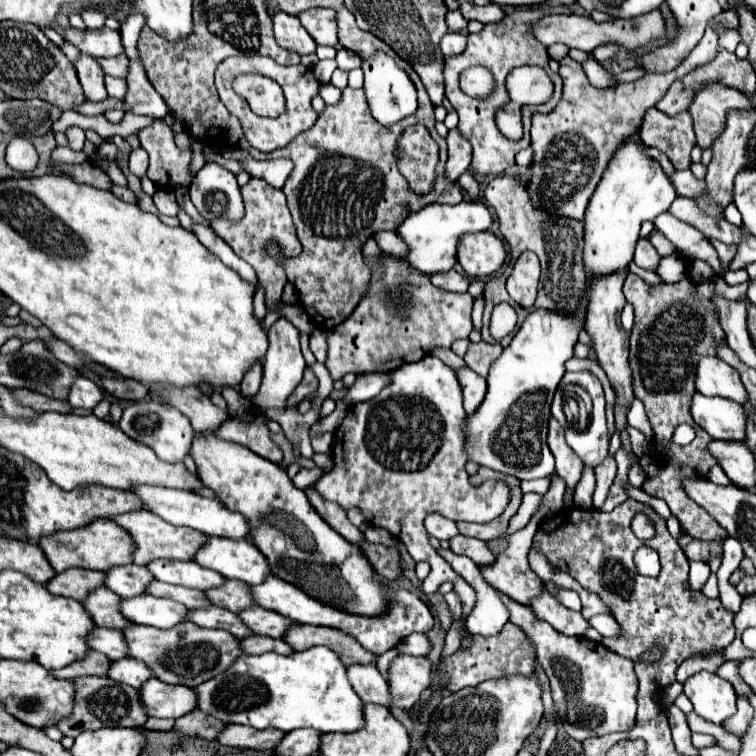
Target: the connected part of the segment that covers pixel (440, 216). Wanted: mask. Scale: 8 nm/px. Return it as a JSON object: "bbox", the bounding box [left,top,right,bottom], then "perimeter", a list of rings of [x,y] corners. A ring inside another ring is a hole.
{"bbox":[395,201,491,277],"perimeter":[[[461,201],[457,205],[433,203],[417,213],[411,213],[395,233],[407,243],[407,253],[401,257],[409,269],[419,271],[427,277],[435,273],[447,273],[457,263],[457,243],[463,233],[485,231],[491,227],[491,211],[481,201]]]}

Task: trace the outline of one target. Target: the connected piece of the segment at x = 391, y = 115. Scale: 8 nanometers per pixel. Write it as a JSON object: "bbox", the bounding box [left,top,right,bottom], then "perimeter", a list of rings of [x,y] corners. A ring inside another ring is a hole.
{"bbox":[361,53,417,127],"perimeter":[[[377,53],[377,55],[373,55],[373,59],[363,61],[361,68],[364,73],[363,89],[365,95],[367,95],[369,111],[371,111],[373,119],[377,119],[377,123],[381,123],[383,127],[391,127],[397,121],[401,121],[401,119],[409,117],[411,113],[415,113],[415,109],[417,109],[415,85],[405,75],[405,71],[401,71],[395,65],[395,61],[389,55]]]}

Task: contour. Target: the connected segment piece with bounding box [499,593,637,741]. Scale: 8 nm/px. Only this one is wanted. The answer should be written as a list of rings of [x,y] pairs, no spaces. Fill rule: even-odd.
[[[499,593],[499,597],[509,611],[509,621],[525,631],[537,651],[537,661],[543,665],[551,681],[551,695],[563,731],[577,741],[615,731],[629,731],[635,723],[637,711],[635,661],[611,653],[601,643],[585,637],[565,637],[549,623],[537,619],[527,605],[521,605],[503,593]]]

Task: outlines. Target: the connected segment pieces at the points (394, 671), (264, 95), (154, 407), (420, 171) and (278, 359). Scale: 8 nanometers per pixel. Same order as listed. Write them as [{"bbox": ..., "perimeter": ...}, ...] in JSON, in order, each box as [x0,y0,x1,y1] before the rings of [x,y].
[{"bbox":[389,655,431,711],"perimeter":[[[397,655],[389,667],[389,693],[393,705],[409,711],[429,687],[431,663],[425,657]]]},{"bbox":[235,75,285,117],"perimeter":[[[241,75],[235,81],[235,91],[243,95],[255,115],[279,117],[285,113],[285,97],[281,87],[261,75]]]},{"bbox":[119,401,195,463],"perimeter":[[[149,401],[149,403],[131,403],[123,411],[119,427],[131,439],[135,439],[135,441],[145,443],[147,447],[151,447],[157,453],[157,457],[161,461],[167,461],[167,463],[181,463],[189,455],[191,443],[195,439],[195,431],[193,431],[193,427],[191,427],[191,423],[189,423],[189,419],[185,415],[181,415],[173,407],[165,407],[165,405],[155,403],[155,401]]]},{"bbox":[397,125,439,195],"perimeter":[[[424,125],[407,127],[397,144],[398,167],[419,195],[433,191],[439,148]]]},{"bbox":[253,317,307,411],"perimeter":[[[281,317],[271,329],[269,329],[269,349],[267,355],[263,359],[263,383],[259,393],[253,399],[253,405],[261,411],[267,411],[271,407],[279,407],[285,409],[285,399],[289,397],[289,393],[293,393],[293,389],[297,387],[297,383],[303,377],[307,363],[301,355],[301,347],[299,347],[299,331],[295,329],[295,325],[291,321],[287,321],[285,317]]]}]

